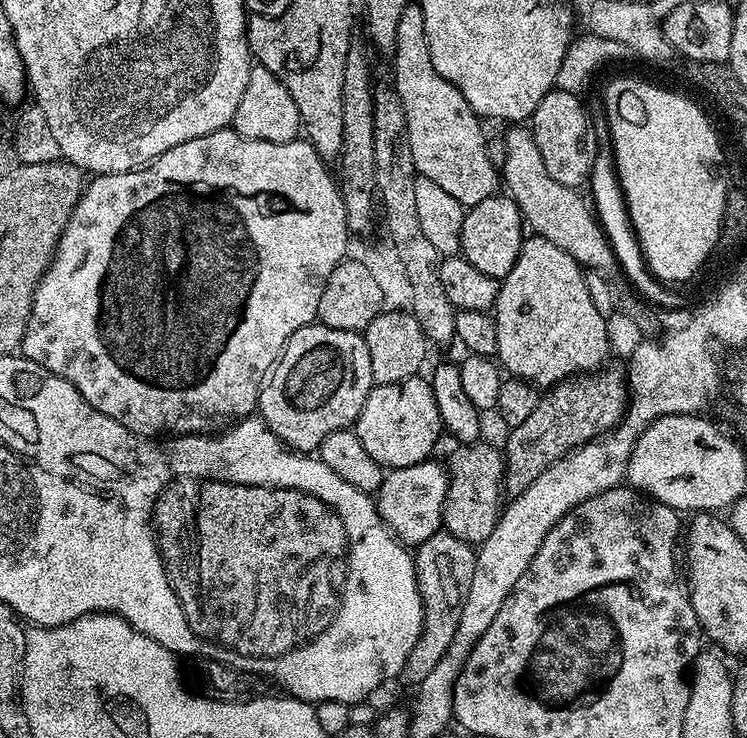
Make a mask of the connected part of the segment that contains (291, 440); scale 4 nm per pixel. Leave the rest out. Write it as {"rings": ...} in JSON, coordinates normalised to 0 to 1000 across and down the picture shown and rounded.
{"rings":[[[419,436],[404,442],[404,447],[394,451],[383,463],[375,486],[369,489],[368,499],[348,528],[345,564],[375,595],[376,602],[403,615],[418,615],[427,608],[436,588],[475,576],[499,523],[495,474],[490,474],[486,454],[479,450],[447,447],[435,439]]]}

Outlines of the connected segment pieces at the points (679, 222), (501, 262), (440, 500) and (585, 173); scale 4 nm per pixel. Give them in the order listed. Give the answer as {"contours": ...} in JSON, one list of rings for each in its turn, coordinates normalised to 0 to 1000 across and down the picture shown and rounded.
{"contours":[[[[846,103],[827,104],[810,122],[806,145],[814,153],[830,259],[862,343],[862,356],[880,378],[890,382],[924,378],[946,355],[948,346],[960,340],[977,253],[977,245],[969,240],[969,201],[957,171],[929,137]]],[[[665,263],[645,268],[645,274],[631,278],[622,286],[614,346],[627,352],[635,366],[645,366],[645,371],[656,371],[656,377],[668,382],[677,371],[683,371],[683,366],[688,366],[688,355],[703,324],[704,299],[696,290],[696,280],[684,266]]],[[[584,621],[548,634],[526,634],[515,644],[509,665],[501,672],[503,690],[509,703],[537,737],[556,740],[590,720],[600,653],[596,630],[590,625],[588,629]]],[[[748,122],[734,125],[731,133],[726,133],[726,138],[720,138],[720,149],[715,149],[710,164],[712,186],[720,198],[720,205],[726,207],[726,221],[731,224],[731,232],[736,234],[736,241],[742,241],[742,247],[752,247],[752,252],[763,252],[768,256],[775,256],[776,249],[786,251],[788,248],[793,226],[798,218],[798,188],[790,152],[786,145],[782,148],[782,141],[775,134],[778,131],[770,125]]]]}

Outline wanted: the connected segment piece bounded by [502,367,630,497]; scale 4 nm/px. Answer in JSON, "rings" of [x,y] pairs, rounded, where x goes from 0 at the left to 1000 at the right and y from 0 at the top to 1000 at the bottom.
{"rings":[[[834,497],[813,499],[788,501],[774,509],[763,509],[759,515],[752,515],[748,520],[732,527],[724,535],[720,550],[715,550],[715,561],[710,561],[710,566],[704,566],[704,572],[699,572],[699,577],[687,580],[679,587],[681,589],[680,598],[672,602],[675,619],[672,661],[681,673],[692,672],[704,665],[710,653],[715,653],[715,648],[720,648],[720,642],[730,640],[743,623],[750,623],[768,607],[788,602],[801,591],[811,589],[834,570],[835,561],[841,557],[843,522]]]}

